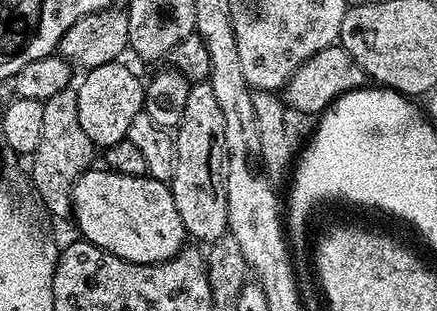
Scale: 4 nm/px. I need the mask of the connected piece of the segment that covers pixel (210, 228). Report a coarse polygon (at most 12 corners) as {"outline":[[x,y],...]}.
{"outline":[[191,84],[168,182],[187,234],[227,236],[224,118]]}

